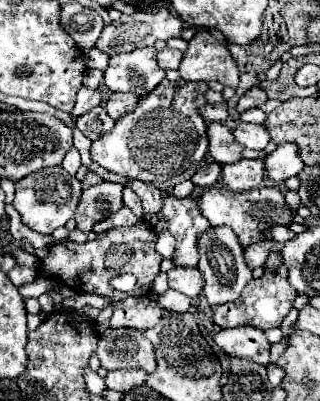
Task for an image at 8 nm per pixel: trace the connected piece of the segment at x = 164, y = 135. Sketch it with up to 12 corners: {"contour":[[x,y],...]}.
{"contour":[[162,79],[92,143],[104,169],[164,183],[208,153],[206,83]]}

